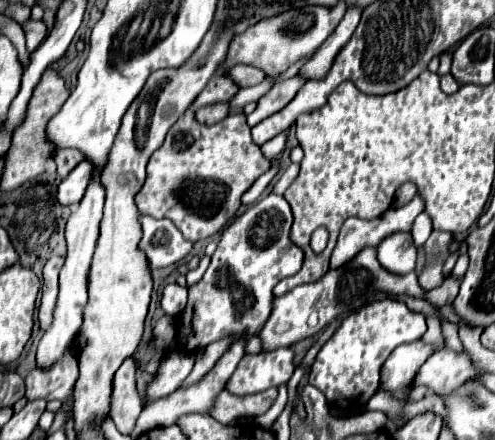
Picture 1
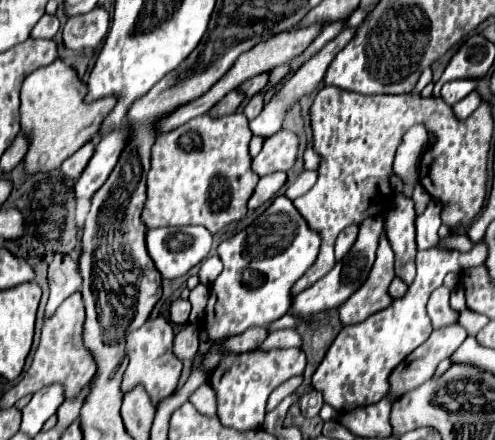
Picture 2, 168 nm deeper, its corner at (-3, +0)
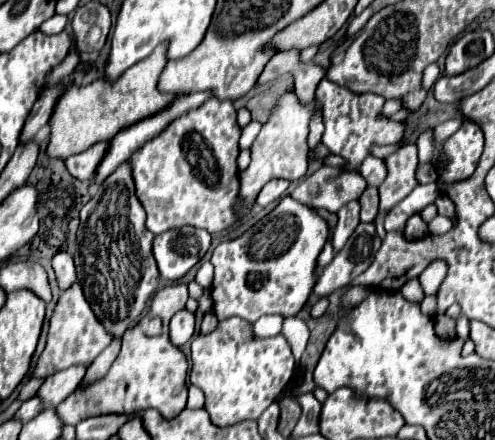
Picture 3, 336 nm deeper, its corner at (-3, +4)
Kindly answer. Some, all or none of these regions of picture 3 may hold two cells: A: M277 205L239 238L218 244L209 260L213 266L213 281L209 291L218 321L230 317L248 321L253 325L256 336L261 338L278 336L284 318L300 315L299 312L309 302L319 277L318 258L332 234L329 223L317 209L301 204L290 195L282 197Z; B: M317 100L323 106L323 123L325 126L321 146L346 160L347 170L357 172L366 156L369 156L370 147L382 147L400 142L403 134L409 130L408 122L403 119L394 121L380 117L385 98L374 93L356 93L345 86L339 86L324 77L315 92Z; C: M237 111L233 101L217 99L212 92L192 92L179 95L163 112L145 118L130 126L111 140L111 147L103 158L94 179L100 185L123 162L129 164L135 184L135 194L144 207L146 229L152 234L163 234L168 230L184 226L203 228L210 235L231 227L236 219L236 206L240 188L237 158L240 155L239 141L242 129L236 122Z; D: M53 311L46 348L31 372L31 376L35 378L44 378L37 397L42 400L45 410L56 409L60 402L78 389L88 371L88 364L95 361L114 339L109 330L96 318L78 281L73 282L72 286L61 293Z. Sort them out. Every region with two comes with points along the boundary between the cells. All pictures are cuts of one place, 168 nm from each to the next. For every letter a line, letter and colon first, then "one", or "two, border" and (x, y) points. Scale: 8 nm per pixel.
A: two, border (284, 317), (279, 314), (264, 314), (252, 324)
B: one
C: two, border (212, 97), (170, 121), (138, 147), (127, 161)
D: two, border (87, 364), (80, 362), (69, 365), (64, 369), (51, 373), (44, 379)

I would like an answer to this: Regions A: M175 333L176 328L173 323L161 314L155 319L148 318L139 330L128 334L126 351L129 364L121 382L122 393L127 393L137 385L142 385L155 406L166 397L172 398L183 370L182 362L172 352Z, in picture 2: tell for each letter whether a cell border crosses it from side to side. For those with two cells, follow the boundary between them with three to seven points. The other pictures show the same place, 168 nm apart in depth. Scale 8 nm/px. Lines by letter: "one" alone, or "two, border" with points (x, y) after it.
A: one

